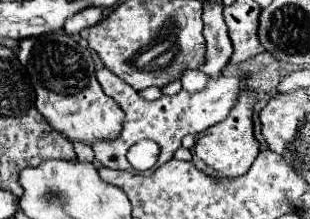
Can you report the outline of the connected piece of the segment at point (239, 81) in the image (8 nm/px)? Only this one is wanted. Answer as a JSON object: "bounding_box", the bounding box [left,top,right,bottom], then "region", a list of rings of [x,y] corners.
{"bounding_box":[93,68,245,174],"region":[[[101,68],[97,72],[97,80],[99,80],[103,92],[109,94],[119,104],[119,108],[125,112],[125,126],[123,126],[123,134],[119,136],[119,140],[93,144],[95,158],[107,168],[127,170],[127,172],[133,172],[133,174],[137,174],[137,170],[125,158],[127,150],[133,144],[137,144],[143,138],[155,140],[161,146],[161,156],[157,160],[157,168],[173,158],[173,154],[181,146],[181,138],[185,134],[199,134],[199,132],[207,130],[209,126],[215,126],[217,122],[223,122],[229,116],[231,108],[235,106],[235,100],[239,98],[239,94],[245,90],[245,74],[239,72],[235,76],[219,76],[217,80],[211,78],[207,82],[207,88],[203,92],[197,92],[197,94],[189,94],[189,92],[181,90],[175,96],[161,96],[159,100],[147,102],[131,86],[127,86],[121,78],[111,74],[107,68]]]}

